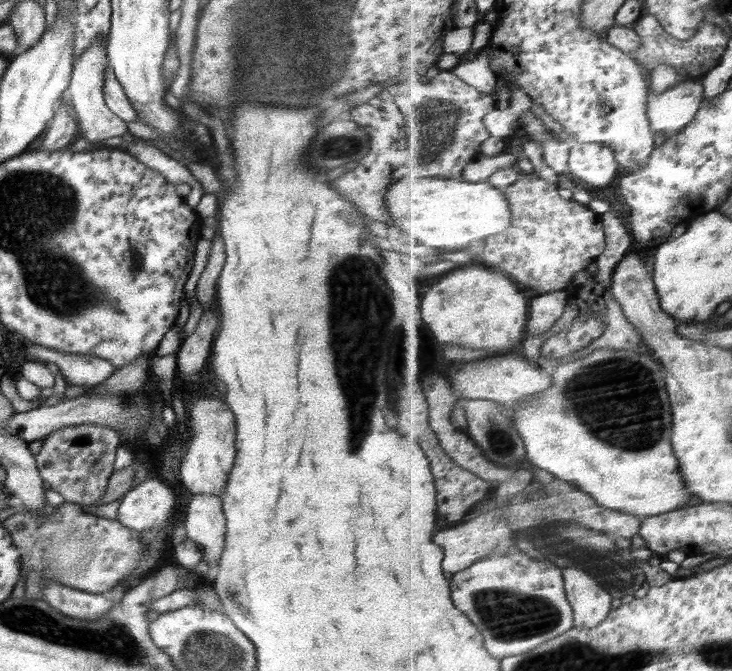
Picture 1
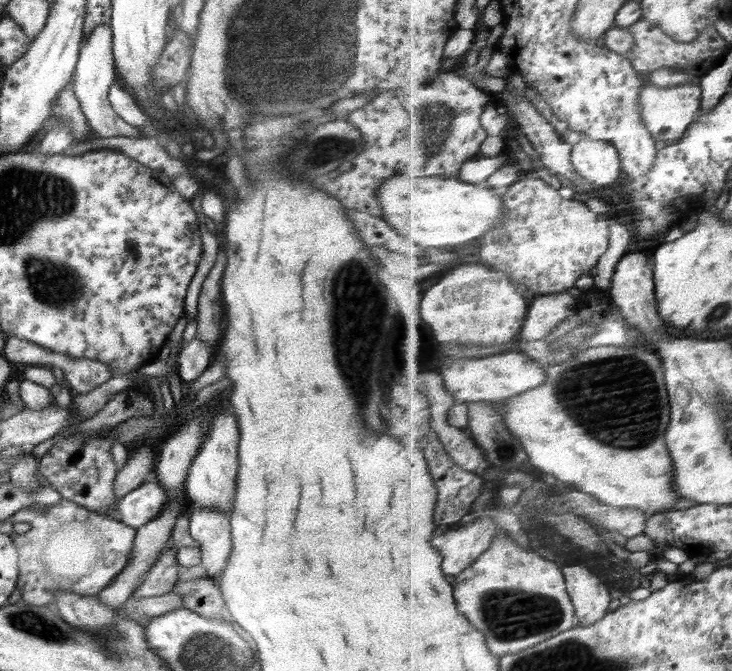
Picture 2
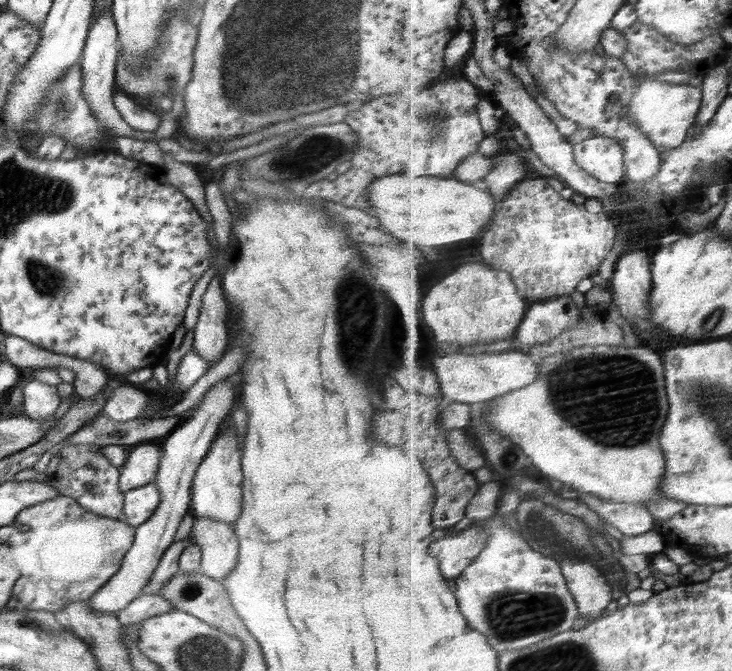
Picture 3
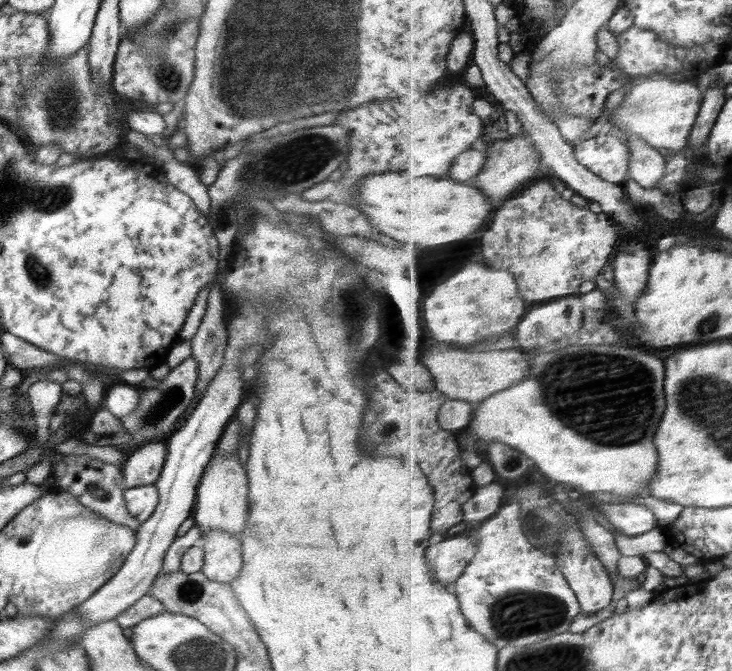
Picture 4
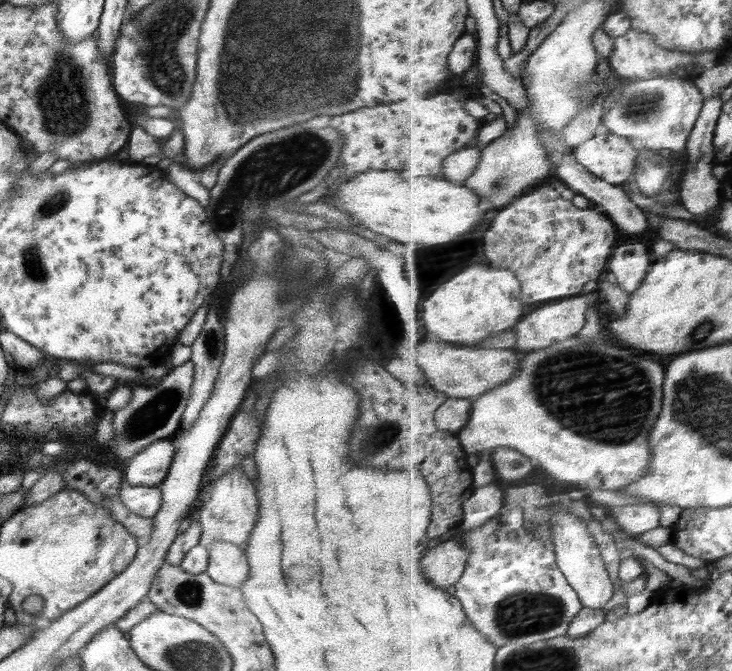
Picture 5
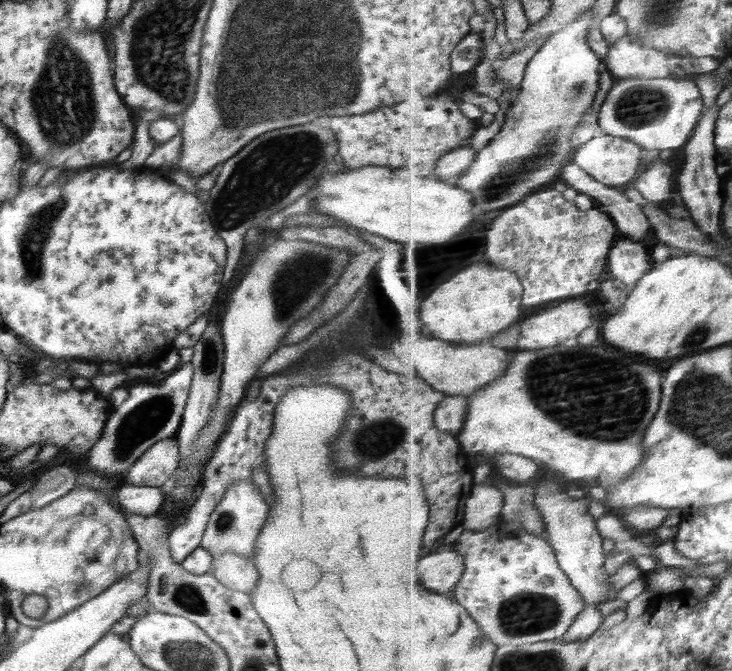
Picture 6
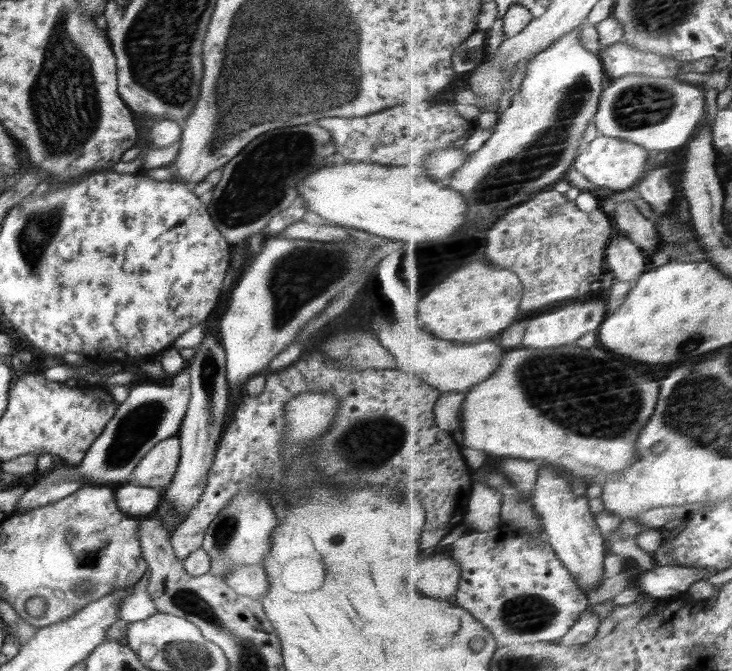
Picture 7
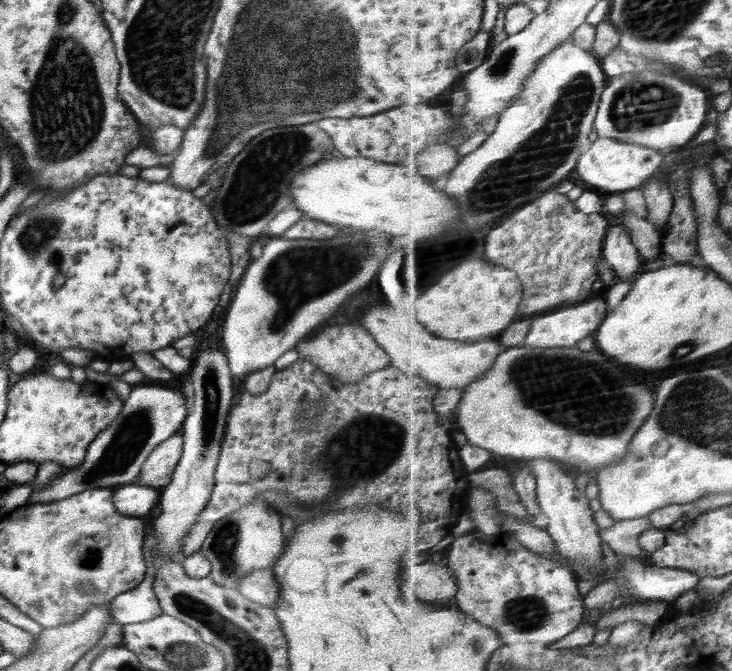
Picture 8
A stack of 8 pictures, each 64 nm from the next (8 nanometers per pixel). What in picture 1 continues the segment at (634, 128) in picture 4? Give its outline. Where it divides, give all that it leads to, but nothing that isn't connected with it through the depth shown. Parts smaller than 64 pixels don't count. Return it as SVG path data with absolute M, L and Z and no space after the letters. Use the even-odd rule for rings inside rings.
M690 78L660 94L654 94L653 90L651 90L651 95L648 96L648 99L650 99L650 102L648 102L648 114L651 117L653 132L664 133L664 137L667 140L683 132L696 119L707 100L707 89L702 79Z

